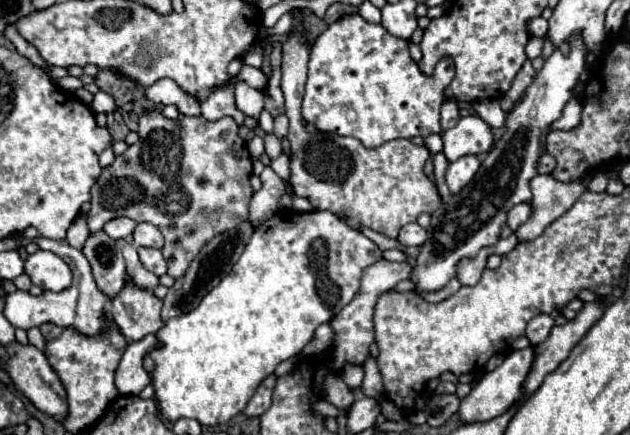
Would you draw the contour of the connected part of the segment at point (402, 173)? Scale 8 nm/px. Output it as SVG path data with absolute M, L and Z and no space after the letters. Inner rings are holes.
M292 35L282 47L282 91L286 99L286 117L290 119L290 185L296 195L306 197L316 209L346 213L348 225L370 227L396 239L400 227L418 219L420 213L434 213L442 207L436 185L426 177L424 163L430 153L410 139L394 139L368 149L354 137L336 133L308 133L300 115L308 71L308 45L302 35Z

